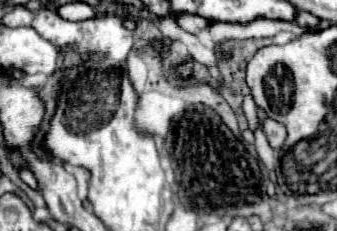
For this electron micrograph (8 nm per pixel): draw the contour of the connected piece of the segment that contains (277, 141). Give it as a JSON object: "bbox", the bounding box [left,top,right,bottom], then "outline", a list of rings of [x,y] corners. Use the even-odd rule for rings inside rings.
{"bbox":[263,118,287,150],"outline":[[[267,118],[265,124],[263,124],[263,130],[265,130],[265,134],[267,134],[269,144],[271,144],[275,150],[279,150],[279,148],[283,146],[283,142],[285,142],[285,136],[287,136],[285,126],[283,126],[281,122],[273,120],[273,118]]]}

